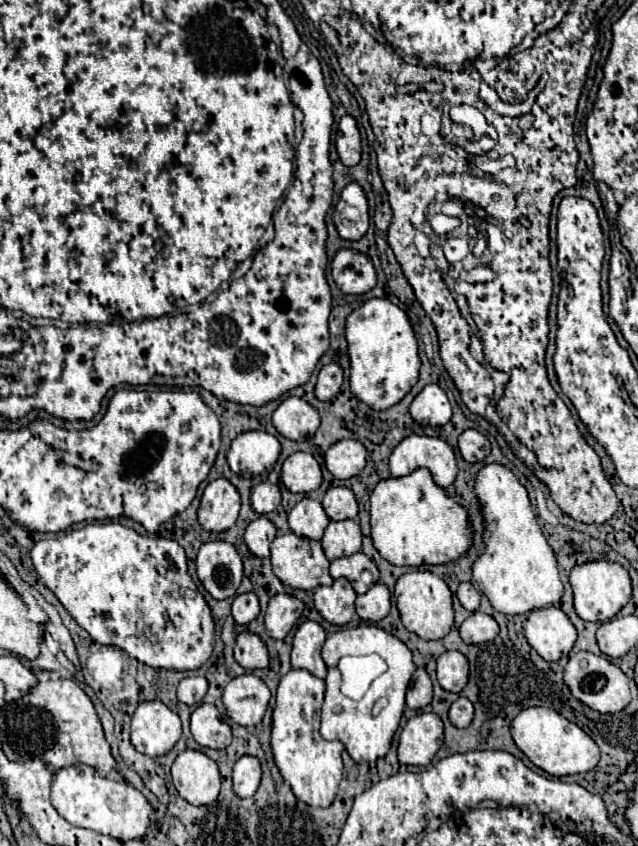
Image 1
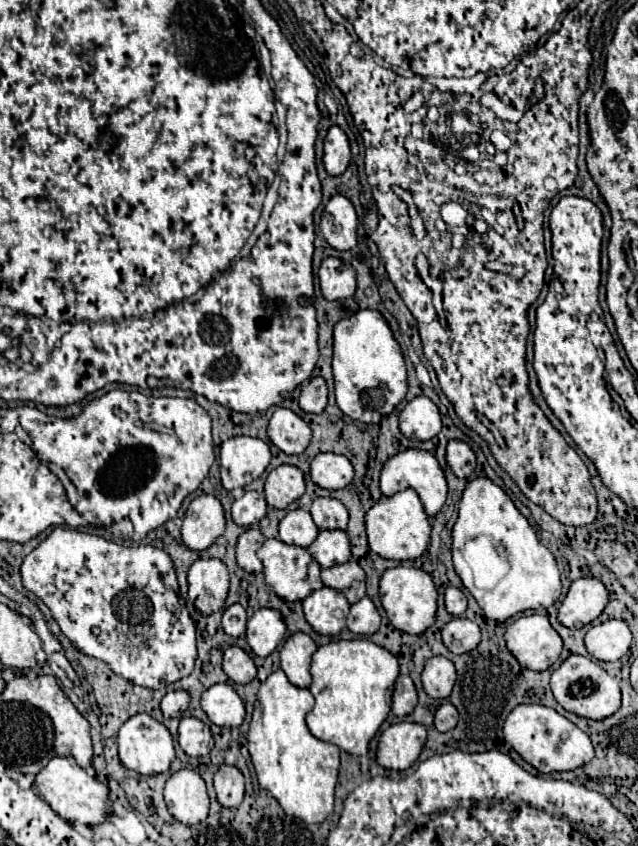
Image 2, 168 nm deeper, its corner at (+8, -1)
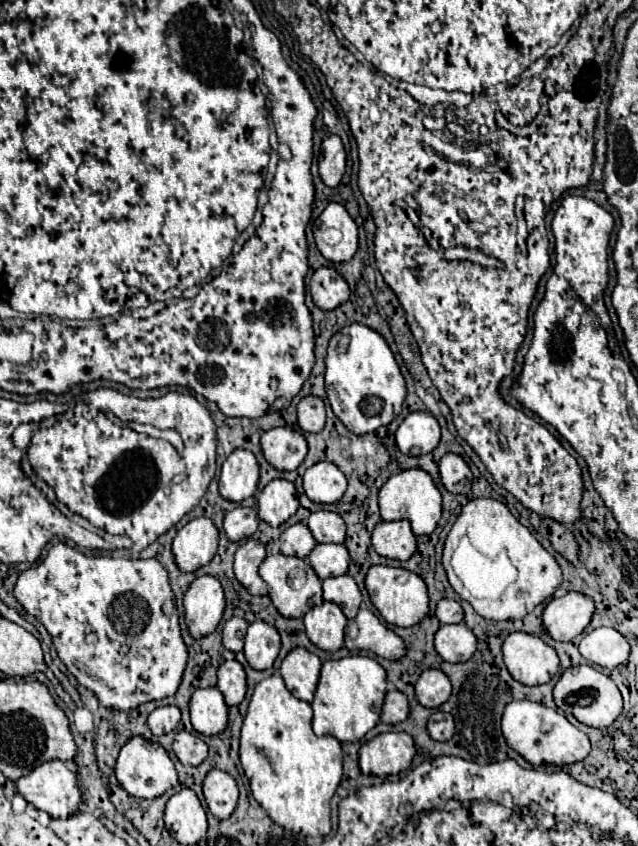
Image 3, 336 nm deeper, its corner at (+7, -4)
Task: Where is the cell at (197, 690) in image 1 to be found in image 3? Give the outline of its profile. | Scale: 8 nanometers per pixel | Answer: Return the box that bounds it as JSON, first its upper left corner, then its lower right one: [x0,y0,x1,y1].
[147,706,181,736]

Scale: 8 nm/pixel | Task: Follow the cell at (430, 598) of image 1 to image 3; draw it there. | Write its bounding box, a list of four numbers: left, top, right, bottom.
[365,566,429,628]

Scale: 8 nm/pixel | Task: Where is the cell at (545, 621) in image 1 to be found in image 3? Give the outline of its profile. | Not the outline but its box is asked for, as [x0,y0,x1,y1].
[503,632,559,686]

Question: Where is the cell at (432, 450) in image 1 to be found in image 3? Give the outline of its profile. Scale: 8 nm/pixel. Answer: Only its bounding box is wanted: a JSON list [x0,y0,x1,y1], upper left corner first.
[379,468,443,536]

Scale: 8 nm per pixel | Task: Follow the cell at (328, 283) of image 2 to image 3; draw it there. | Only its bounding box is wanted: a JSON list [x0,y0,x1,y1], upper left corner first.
[311,268,349,310]

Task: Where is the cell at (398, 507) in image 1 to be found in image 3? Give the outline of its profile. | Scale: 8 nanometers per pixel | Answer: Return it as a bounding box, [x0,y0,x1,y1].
[371,520,417,560]

